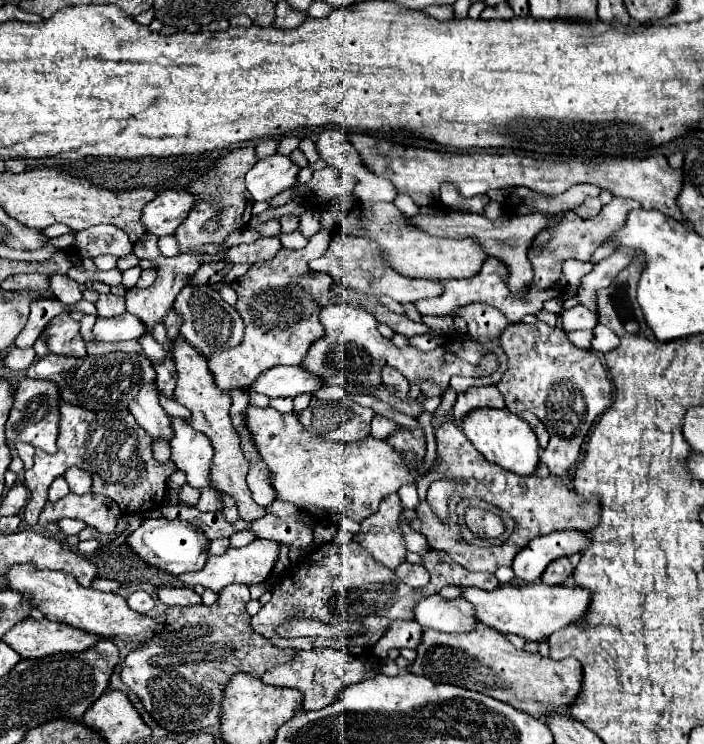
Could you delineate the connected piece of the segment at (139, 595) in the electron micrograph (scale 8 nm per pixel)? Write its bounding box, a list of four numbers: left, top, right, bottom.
[129,590,155,614]

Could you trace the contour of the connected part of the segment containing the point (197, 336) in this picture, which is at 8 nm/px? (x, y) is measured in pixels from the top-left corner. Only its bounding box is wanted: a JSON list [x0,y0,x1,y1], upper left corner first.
[173,282,243,358]

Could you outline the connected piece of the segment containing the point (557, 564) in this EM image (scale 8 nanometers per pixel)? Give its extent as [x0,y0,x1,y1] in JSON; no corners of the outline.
[541,558,573,584]

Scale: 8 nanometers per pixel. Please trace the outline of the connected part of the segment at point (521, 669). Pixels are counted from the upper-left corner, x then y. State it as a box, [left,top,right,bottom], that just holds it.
[409,624,581,718]

